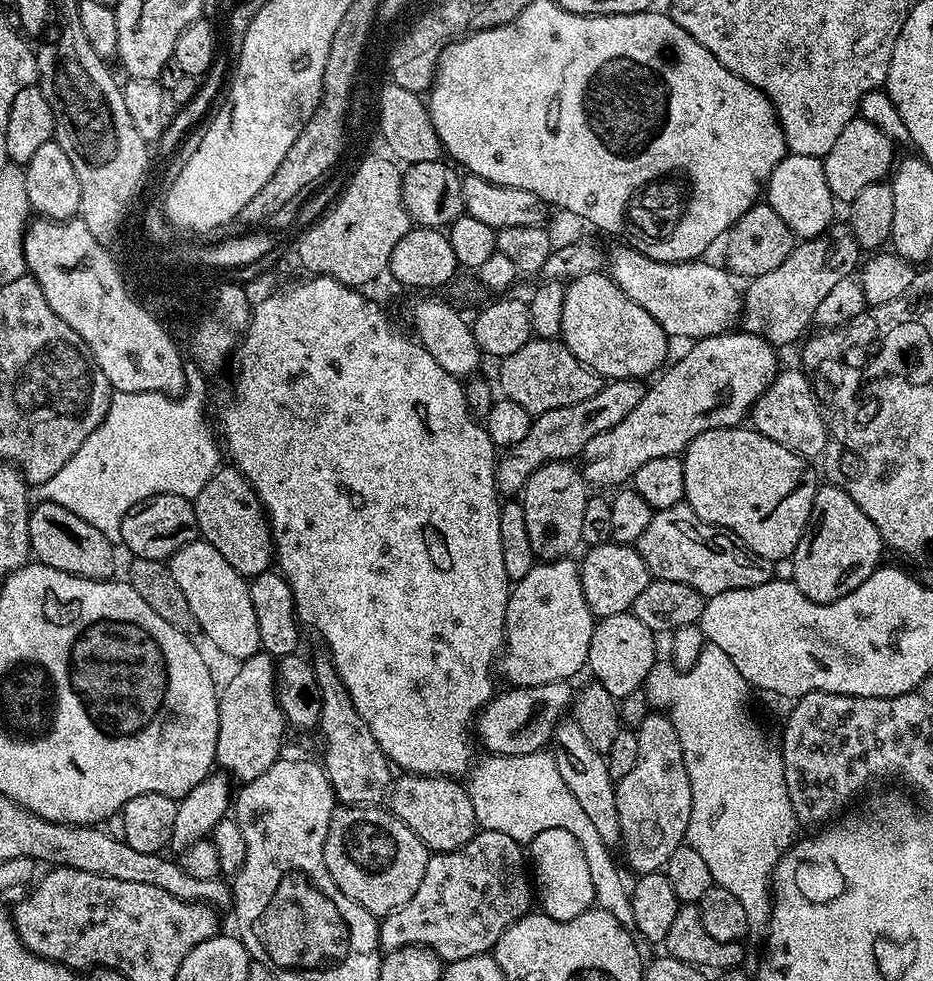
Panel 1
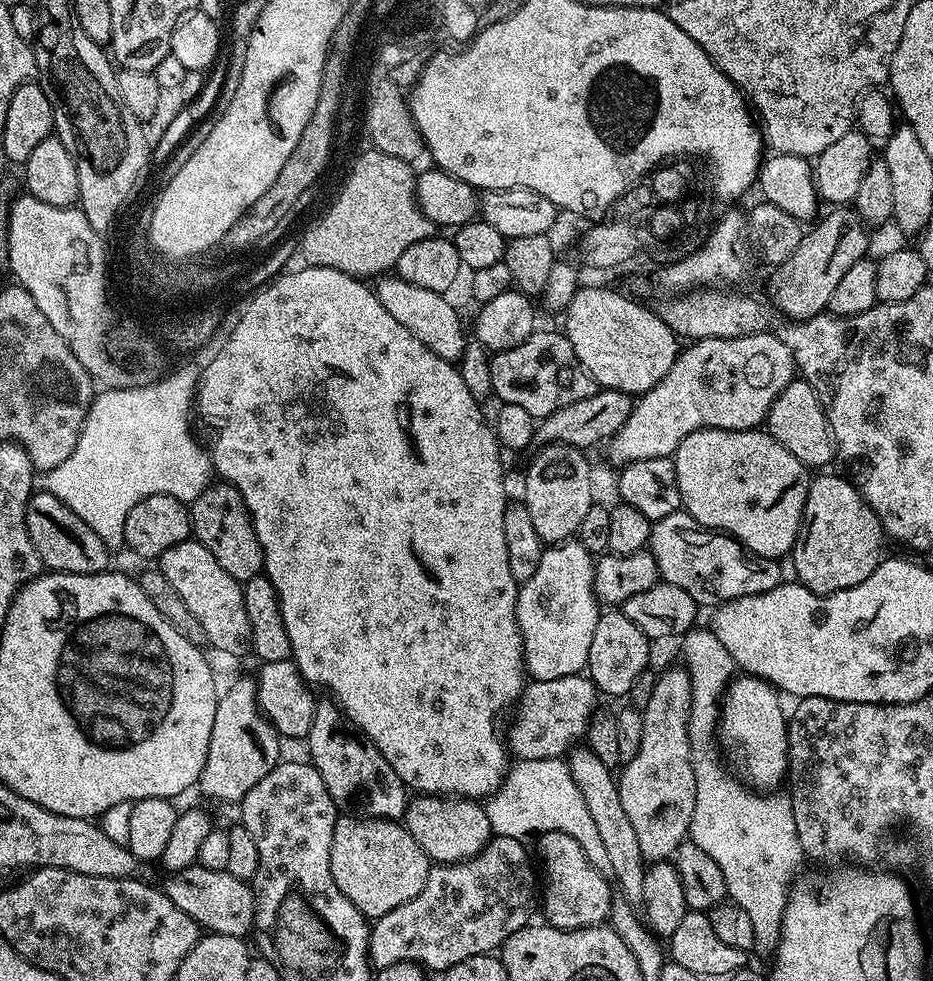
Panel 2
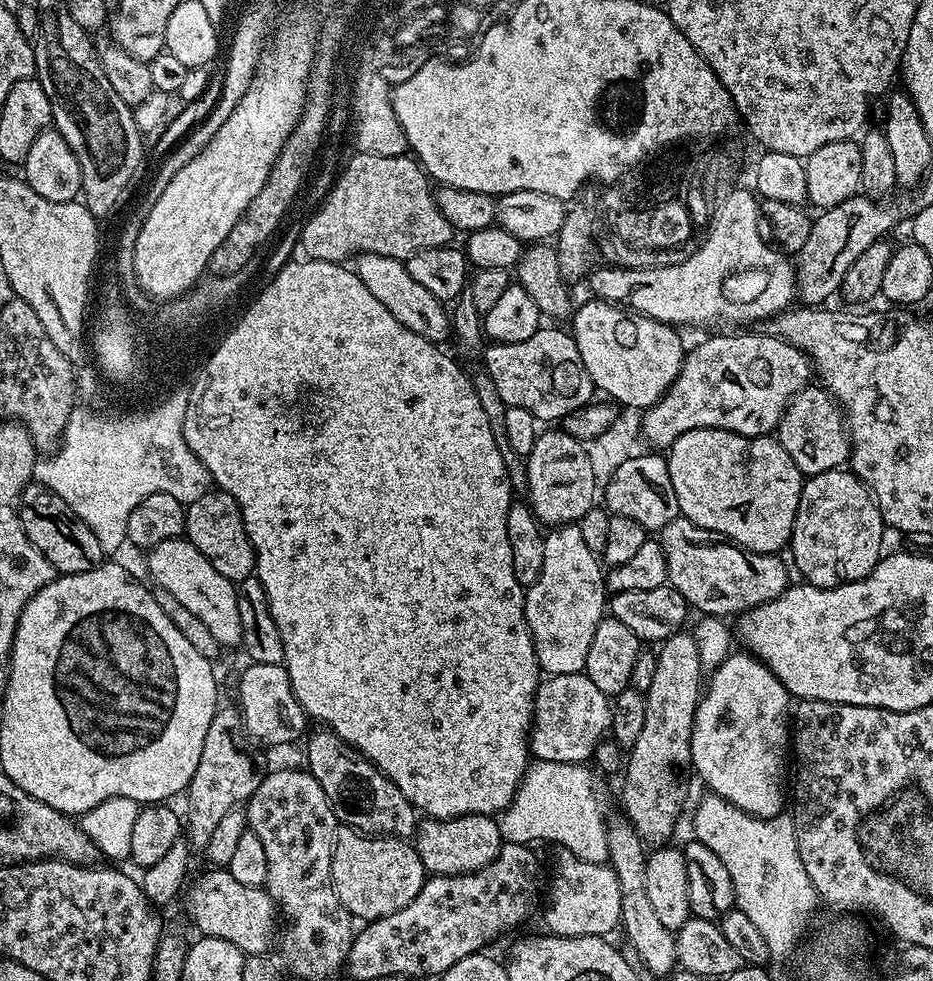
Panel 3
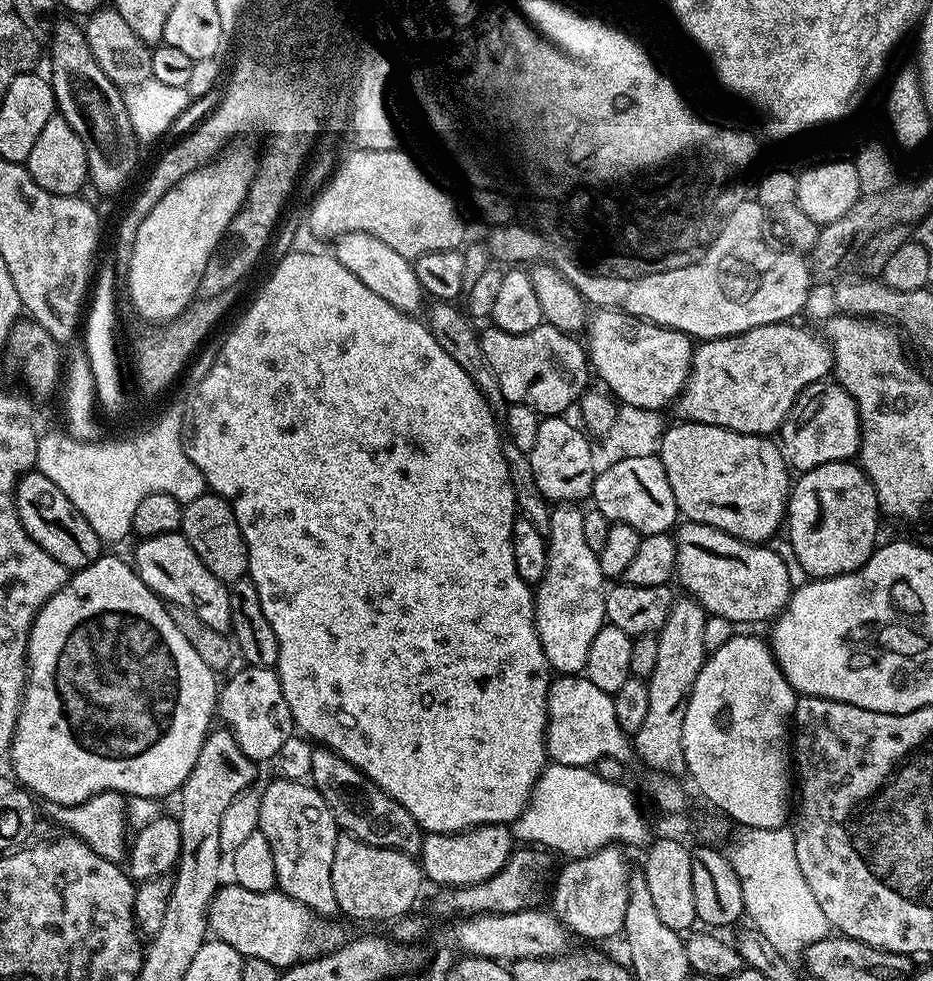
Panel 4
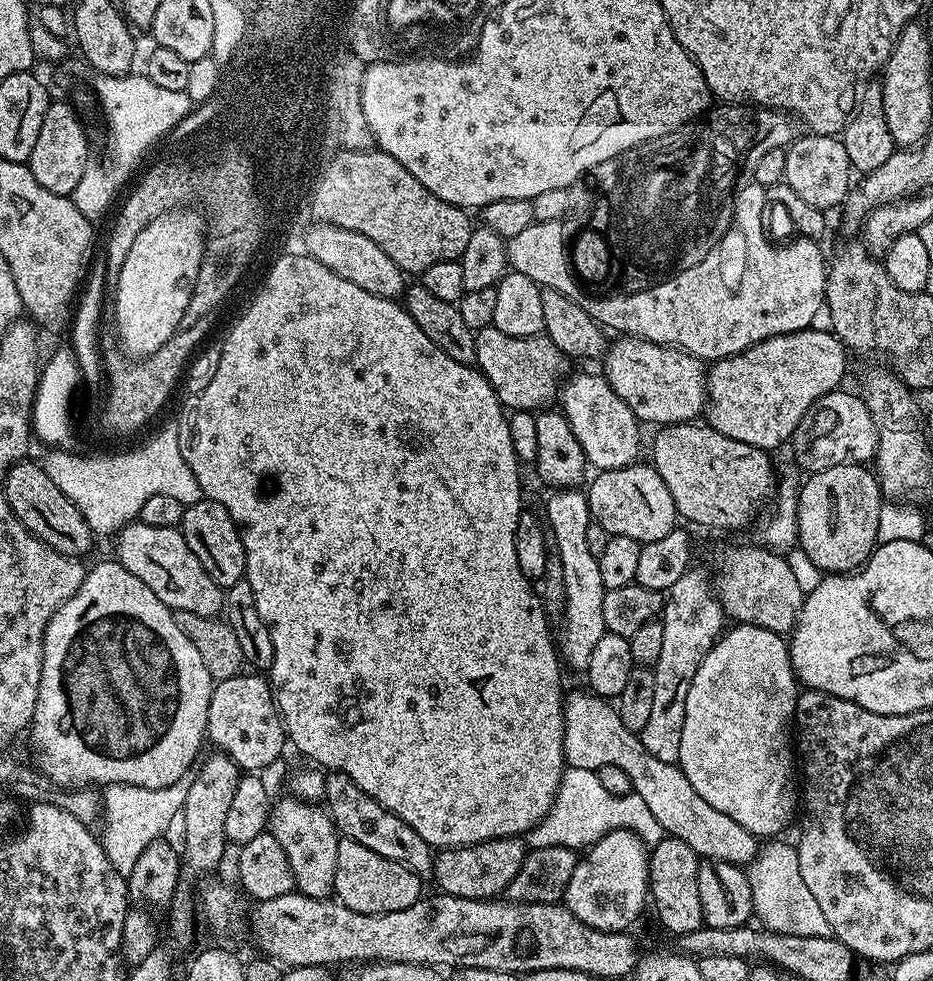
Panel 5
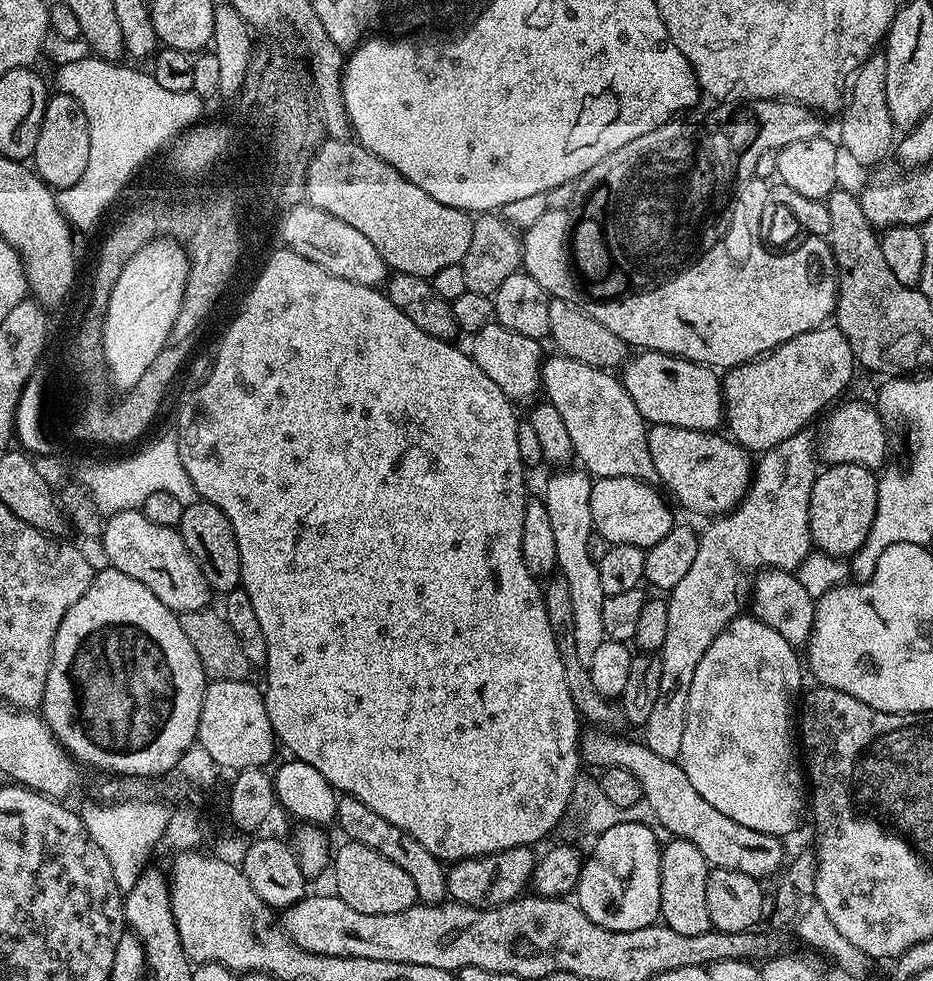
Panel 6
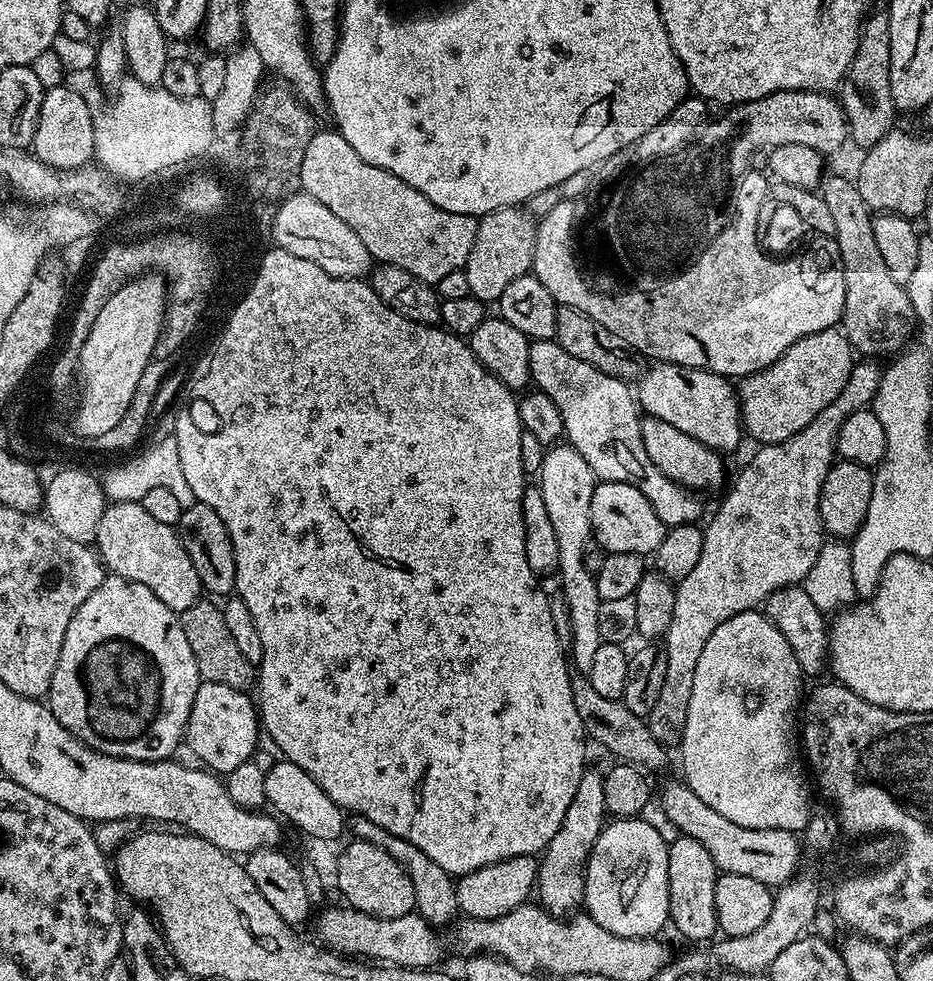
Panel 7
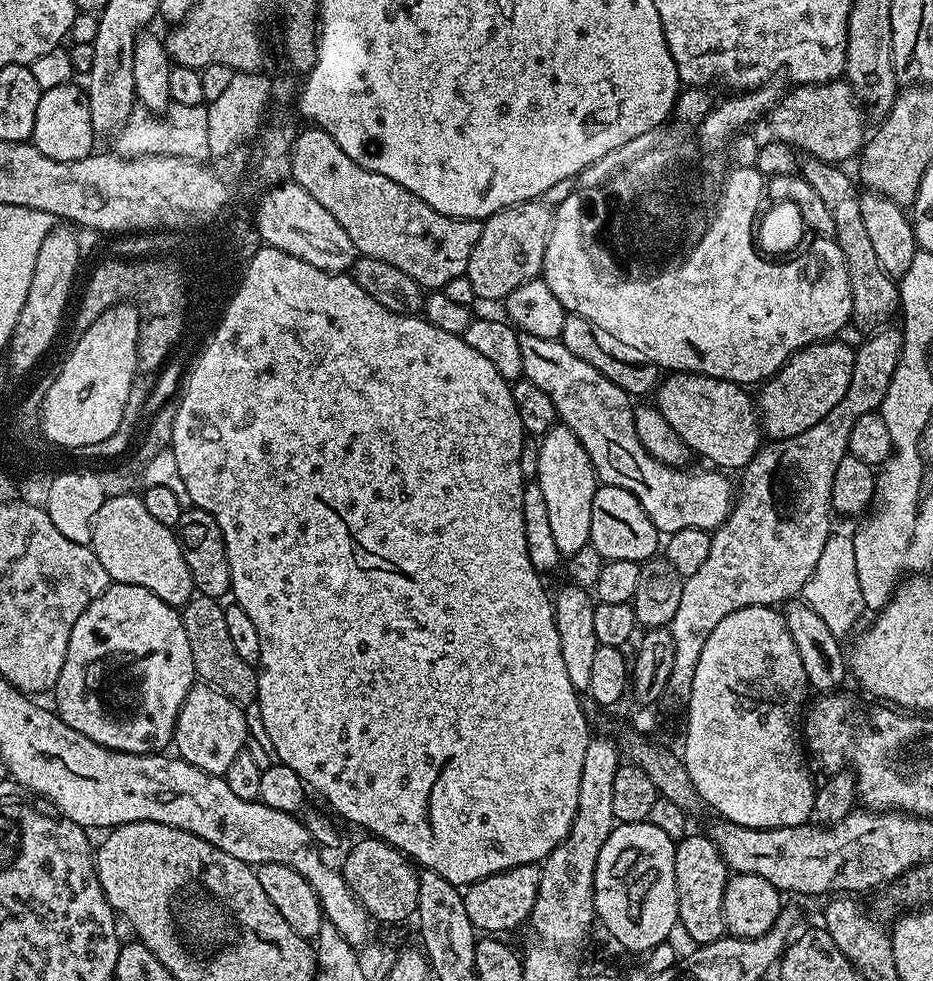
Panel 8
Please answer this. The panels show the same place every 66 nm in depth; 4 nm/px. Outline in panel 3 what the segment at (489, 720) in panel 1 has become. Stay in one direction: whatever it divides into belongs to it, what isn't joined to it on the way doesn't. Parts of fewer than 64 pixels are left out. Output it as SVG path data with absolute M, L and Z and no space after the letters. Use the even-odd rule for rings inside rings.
M583 672L558 674L541 679L532 711L530 752L536 760L584 764L591 761L595 748L612 727L610 698Z

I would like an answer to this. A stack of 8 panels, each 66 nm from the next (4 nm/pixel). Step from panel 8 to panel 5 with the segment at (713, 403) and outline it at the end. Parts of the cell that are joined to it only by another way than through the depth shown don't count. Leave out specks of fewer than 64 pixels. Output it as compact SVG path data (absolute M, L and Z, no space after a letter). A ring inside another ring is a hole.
M621 335L613 344L611 341L602 363L604 363L602 375L610 382L614 394L618 394L618 398L622 398L626 406L630 406L637 421L645 425L646 423L656 424L655 426L687 424L695 421L699 417L696 416L699 412L701 415L705 411L708 398L706 368L697 356L691 356L689 352L674 348L671 344L655 344L649 340L642 340L639 336Z

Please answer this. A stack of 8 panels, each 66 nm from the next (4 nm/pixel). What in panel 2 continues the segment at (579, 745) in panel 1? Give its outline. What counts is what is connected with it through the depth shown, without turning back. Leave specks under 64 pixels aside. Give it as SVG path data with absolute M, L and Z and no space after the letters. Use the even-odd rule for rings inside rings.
M587 746L573 747L567 753L566 763L582 794L582 802L586 802L586 810L590 810L590 818L594 818L595 828L613 867L612 876L616 884L620 883L619 895L633 906L642 905L642 878L646 861L642 850L638 850L634 825L630 823L630 818L626 818L626 809L622 807L620 786L613 769L603 765Z

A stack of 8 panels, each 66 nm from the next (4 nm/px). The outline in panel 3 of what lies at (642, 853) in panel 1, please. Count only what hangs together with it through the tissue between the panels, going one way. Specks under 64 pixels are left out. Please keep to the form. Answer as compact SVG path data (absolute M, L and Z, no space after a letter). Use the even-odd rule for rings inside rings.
M681 630L675 632L671 638L663 641L656 652L658 670L654 673L654 679L650 681L650 690L647 692L646 722L638 737L638 742L627 753L626 767L622 772L624 778L624 809L623 815L629 823L633 824L641 840L648 846L660 846L672 836L676 828L676 819L680 816L680 807L684 804L684 780L680 772L689 771L692 768L692 755L690 754L690 738L696 706L702 695L702 680L700 684L700 659L698 658L698 646L691 631Z

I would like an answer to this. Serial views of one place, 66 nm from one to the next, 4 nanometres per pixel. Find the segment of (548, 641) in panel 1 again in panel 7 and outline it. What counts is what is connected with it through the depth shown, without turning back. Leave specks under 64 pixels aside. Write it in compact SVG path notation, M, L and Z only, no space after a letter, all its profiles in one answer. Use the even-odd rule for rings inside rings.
M561 442L545 451L538 479L540 479L538 487L542 490L542 498L546 501L550 522L554 525L554 534L558 534L558 562L560 563L558 581L560 580L561 586L564 587L561 588L562 594L569 604L572 623L570 660L577 673L587 674L592 665L594 653L602 643L598 634L598 606L601 599L596 577L590 570L586 570L584 565L586 542L592 536L590 498L594 498L598 481L590 470L586 458L582 458L582 454L578 454L578 450L574 450L567 442Z

